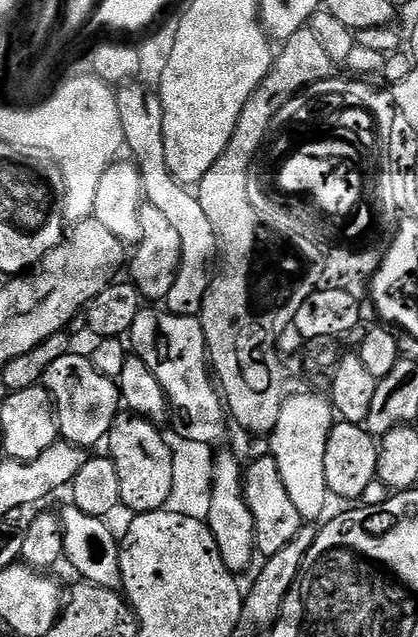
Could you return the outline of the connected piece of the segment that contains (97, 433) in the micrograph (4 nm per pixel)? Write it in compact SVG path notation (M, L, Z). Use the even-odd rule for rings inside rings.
M70 351L55 359L55 363L47 367L43 384L53 400L60 440L89 451L92 450L92 445L97 445L100 441L102 444L108 438L123 405L121 391L114 378L95 371L88 356L80 357L76 351Z

